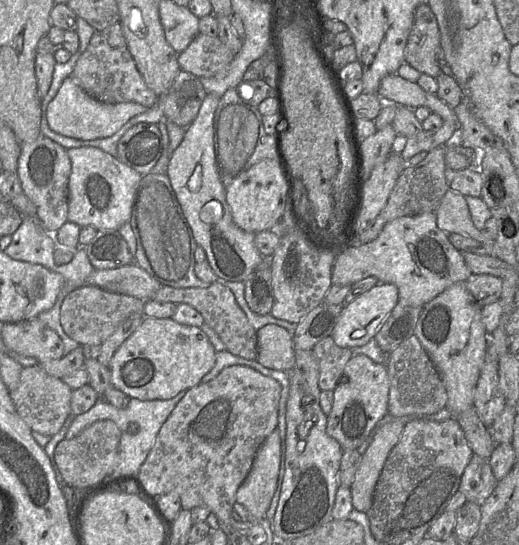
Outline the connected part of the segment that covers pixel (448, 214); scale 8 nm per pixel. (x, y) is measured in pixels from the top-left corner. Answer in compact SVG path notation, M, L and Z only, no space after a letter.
M449 188L435 211L435 215L437 226L444 233L466 235L482 243L487 248L489 256L497 257L496 242L486 239L474 226L465 196Z

